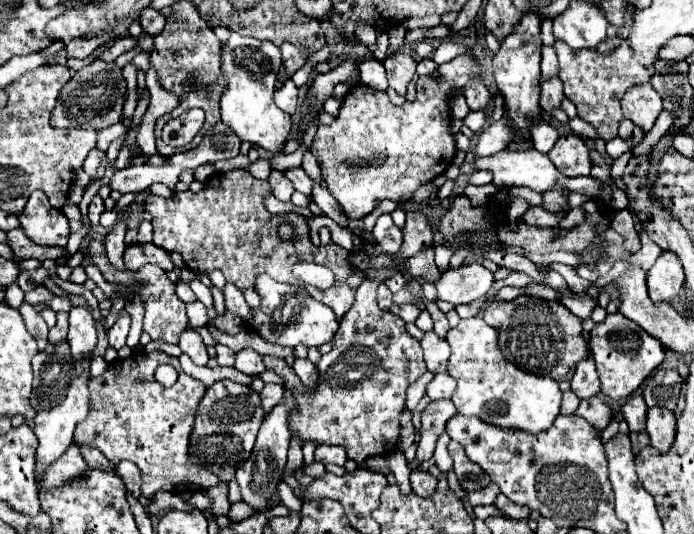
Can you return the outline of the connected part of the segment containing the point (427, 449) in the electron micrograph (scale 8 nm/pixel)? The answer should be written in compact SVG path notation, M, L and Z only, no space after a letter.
M430 401L428 407L422 411L422 427L420 427L420 443L418 443L418 453L416 461L408 463L410 469L416 469L420 461L426 461L434 453L434 445L438 435L446 429L448 419L456 413L456 407L452 401Z

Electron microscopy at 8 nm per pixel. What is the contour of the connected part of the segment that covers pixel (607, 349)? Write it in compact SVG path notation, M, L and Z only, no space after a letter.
M620 313L606 315L606 321L592 329L588 345L600 375L600 391L610 399L630 397L640 387L640 383L664 361L664 345L660 345L656 337L648 335L642 327Z

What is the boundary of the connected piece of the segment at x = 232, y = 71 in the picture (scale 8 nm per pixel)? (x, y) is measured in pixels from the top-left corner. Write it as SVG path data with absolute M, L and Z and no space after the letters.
M230 31L226 45L222 45L222 73L226 77L226 89L220 99L222 123L228 125L242 141L260 145L268 151L280 151L292 131L292 117L274 105L272 99L280 67L280 49L270 41L258 41Z

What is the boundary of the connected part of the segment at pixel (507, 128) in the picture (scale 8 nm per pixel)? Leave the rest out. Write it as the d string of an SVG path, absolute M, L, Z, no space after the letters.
M502 117L500 121L492 123L488 129L484 129L480 135L478 135L478 141L476 141L476 155L478 157L490 157L502 149L506 149L504 145L508 143L510 135L514 133L512 131L512 125L508 125L510 121L506 121L506 117Z

